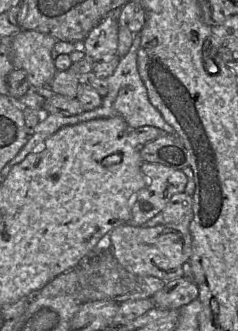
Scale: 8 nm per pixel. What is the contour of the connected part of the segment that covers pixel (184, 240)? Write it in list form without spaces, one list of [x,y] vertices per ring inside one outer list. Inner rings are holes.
[[[193,210],[176,224],[160,224],[155,227],[122,225],[110,232],[112,252],[118,262],[138,276],[154,276],[165,283],[183,277],[183,264],[192,255],[190,223]]]

